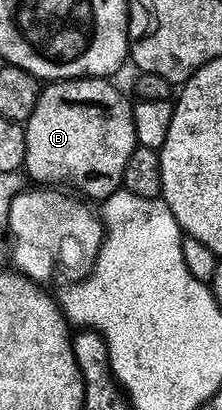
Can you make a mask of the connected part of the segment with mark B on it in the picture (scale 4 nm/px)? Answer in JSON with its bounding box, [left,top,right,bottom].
[23,77,137,201]

